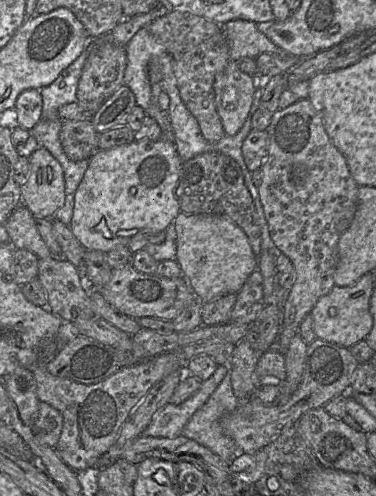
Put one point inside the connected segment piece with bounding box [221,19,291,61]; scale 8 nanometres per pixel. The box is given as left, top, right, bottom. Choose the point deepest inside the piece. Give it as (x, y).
(244, 38)

